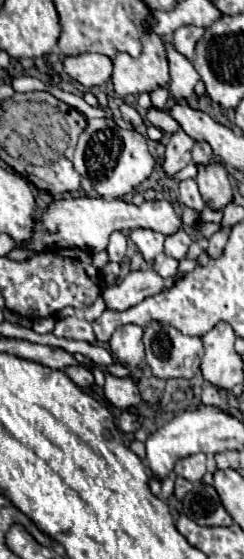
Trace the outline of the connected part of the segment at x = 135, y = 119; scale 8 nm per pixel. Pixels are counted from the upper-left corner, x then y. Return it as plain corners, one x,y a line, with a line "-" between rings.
122,104
120,106
120,112
122,112
122,118
128,122
128,124
132,124
134,128
136,126
140,126
140,124
144,124
144,120
142,120
142,116
132,108
132,106
128,106
128,104

